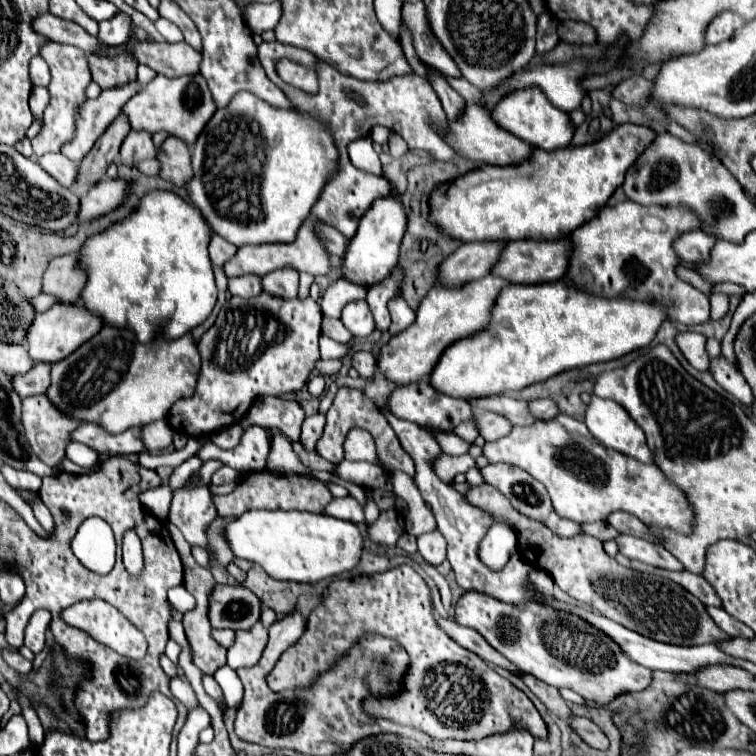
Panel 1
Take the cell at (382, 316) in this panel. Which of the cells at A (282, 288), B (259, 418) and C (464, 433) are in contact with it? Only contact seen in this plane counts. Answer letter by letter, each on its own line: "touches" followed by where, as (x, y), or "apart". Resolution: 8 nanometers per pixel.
A: apart
B: apart
C: apart

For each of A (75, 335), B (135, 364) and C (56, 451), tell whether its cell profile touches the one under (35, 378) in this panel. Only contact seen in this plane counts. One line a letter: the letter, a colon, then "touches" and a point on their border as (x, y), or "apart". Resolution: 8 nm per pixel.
A: touches (45, 362)
B: touches (49, 379)
C: touches (33, 395)

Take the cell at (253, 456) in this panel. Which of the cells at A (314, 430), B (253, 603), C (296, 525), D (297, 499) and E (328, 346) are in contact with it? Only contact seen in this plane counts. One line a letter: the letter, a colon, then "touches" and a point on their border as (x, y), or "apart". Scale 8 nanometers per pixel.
A: apart
B: apart
C: apart
D: touches (253, 470)
E: apart

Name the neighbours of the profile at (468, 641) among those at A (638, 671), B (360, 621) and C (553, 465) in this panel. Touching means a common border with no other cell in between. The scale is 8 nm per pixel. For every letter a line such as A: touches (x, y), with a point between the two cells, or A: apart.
A: touches (490, 645)
B: touches (462, 646)
C: apart

